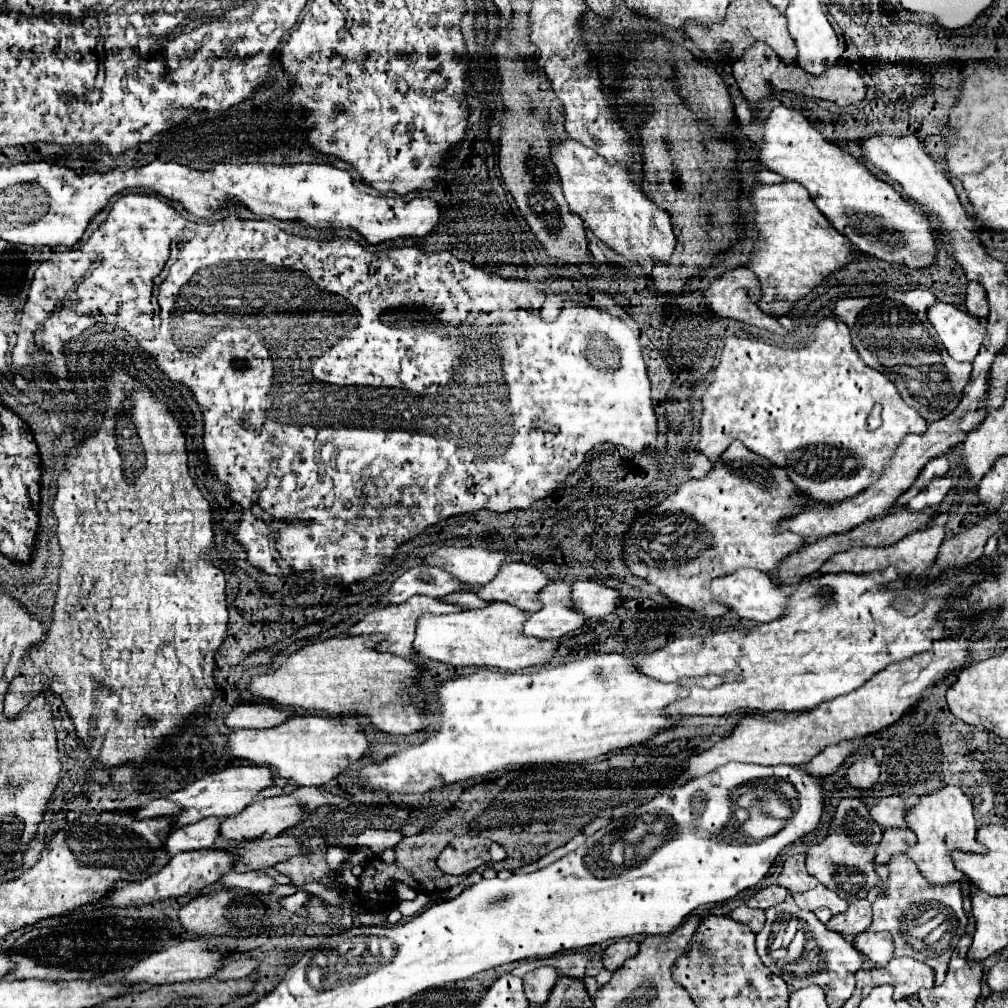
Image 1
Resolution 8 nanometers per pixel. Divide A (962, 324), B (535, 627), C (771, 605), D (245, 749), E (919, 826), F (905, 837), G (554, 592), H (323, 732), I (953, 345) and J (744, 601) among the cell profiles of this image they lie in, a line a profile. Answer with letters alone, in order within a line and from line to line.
A I
B G
C J
D H
E
F

